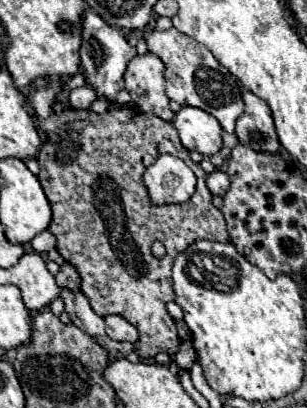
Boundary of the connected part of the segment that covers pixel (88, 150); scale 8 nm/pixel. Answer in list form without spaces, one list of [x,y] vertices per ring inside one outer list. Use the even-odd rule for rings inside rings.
[[[49,79],[37,85],[37,89],[27,95],[35,121],[47,137],[35,159],[39,163],[39,183],[53,209],[49,231],[57,237],[57,251],[63,255],[67,263],[71,263],[77,269],[81,277],[81,293],[87,297],[91,309],[99,317],[121,315],[139,329],[139,343],[135,345],[135,353],[139,357],[155,357],[161,351],[175,353],[179,347],[179,335],[175,329],[175,321],[165,309],[165,303],[173,301],[173,287],[171,287],[173,259],[177,253],[185,251],[197,239],[209,239],[219,243],[229,241],[223,213],[215,209],[211,203],[213,195],[205,183],[207,173],[201,169],[199,163],[193,163],[189,159],[189,151],[181,145],[171,121],[163,121],[159,117],[127,107],[99,115],[89,109],[79,111],[67,105],[63,111],[57,113],[53,105],[57,103],[63,87],[65,87],[63,81]],[[161,153],[179,157],[197,175],[197,191],[185,205],[153,207],[149,203],[145,187],[141,185],[141,175],[151,165],[151,161],[155,161]],[[153,241],[161,241],[165,245],[167,255],[163,259],[155,259],[151,255]]]

